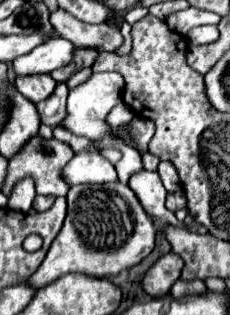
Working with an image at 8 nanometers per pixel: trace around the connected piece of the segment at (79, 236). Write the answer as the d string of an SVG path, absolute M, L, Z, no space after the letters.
M105 182L105 184L77 184L71 186L67 192L67 218L63 222L63 228L59 236L53 240L45 262L37 268L37 272L29 278L29 284L33 288L43 288L45 284L51 284L59 276L67 272L83 272L95 278L111 278L117 276L121 270L131 268L139 264L155 246L155 224L151 216L143 210L133 190L125 184L117 182Z

